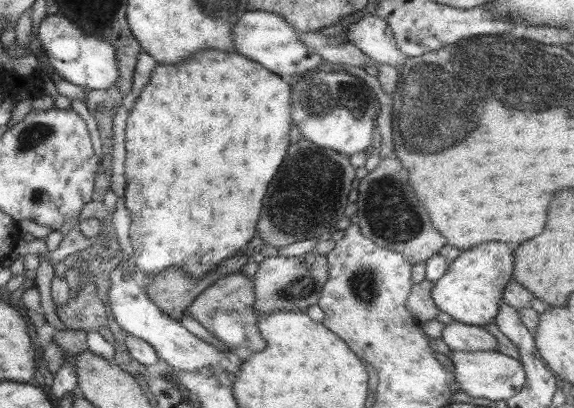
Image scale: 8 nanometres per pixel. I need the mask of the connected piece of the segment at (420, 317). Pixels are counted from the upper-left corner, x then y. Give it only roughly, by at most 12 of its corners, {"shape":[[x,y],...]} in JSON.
{"shape":[[414,280],[404,305],[418,323],[439,314],[432,281]]}

